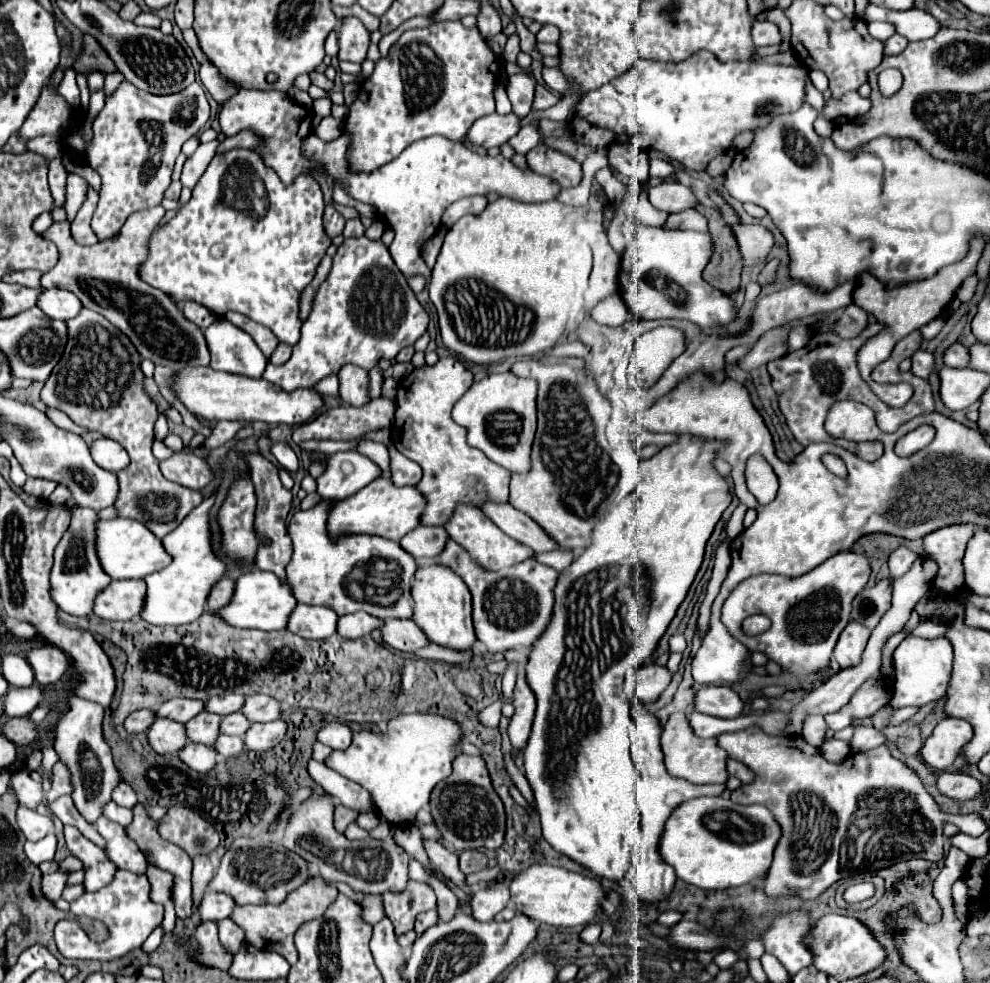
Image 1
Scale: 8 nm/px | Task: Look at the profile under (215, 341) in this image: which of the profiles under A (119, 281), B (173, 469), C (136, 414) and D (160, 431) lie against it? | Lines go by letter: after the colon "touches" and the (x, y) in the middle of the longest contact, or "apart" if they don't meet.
A: touches (207, 348)
B: apart
C: apart
D: apart

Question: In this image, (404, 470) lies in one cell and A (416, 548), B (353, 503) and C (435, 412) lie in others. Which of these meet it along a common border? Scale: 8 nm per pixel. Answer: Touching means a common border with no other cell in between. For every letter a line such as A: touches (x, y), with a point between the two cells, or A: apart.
A: apart
B: touches (399, 485)
C: touches (410, 459)

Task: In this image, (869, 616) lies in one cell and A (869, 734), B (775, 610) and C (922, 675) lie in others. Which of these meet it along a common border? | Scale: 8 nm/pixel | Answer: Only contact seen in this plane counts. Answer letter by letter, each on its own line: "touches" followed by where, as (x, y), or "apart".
A: apart
B: touches (852, 601)
C: apart

